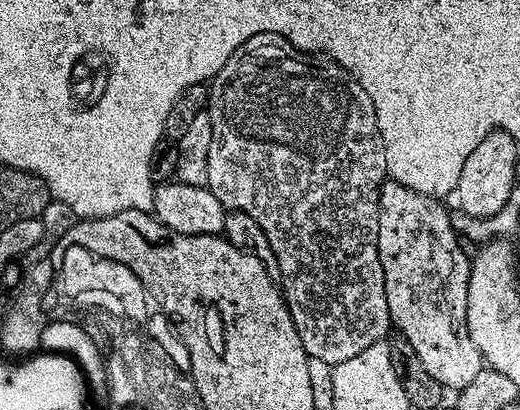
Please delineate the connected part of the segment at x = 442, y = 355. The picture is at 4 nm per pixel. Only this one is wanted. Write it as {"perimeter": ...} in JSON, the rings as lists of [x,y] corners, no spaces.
{"perimeter":[[[385,181],[380,187],[380,200],[378,201],[378,257],[382,261],[382,273],[384,274],[384,284],[386,285],[386,305],[390,309],[390,317],[392,318],[392,327],[406,341],[410,341],[410,345],[414,345],[414,353],[418,353],[418,361],[422,361],[422,365],[426,365],[426,373],[430,373],[430,377],[434,377],[434,381],[441,383],[446,389],[459,389],[470,385],[470,381],[474,381],[474,377],[478,377],[478,373],[482,370],[482,360],[478,345],[474,345],[474,341],[470,337],[470,329],[468,328],[468,269],[470,266],[469,252],[464,252],[460,248],[460,243],[456,240],[456,231],[452,228],[452,219],[448,216],[448,211],[443,207],[439,198],[423,195],[414,189],[410,189],[401,183]]]}

